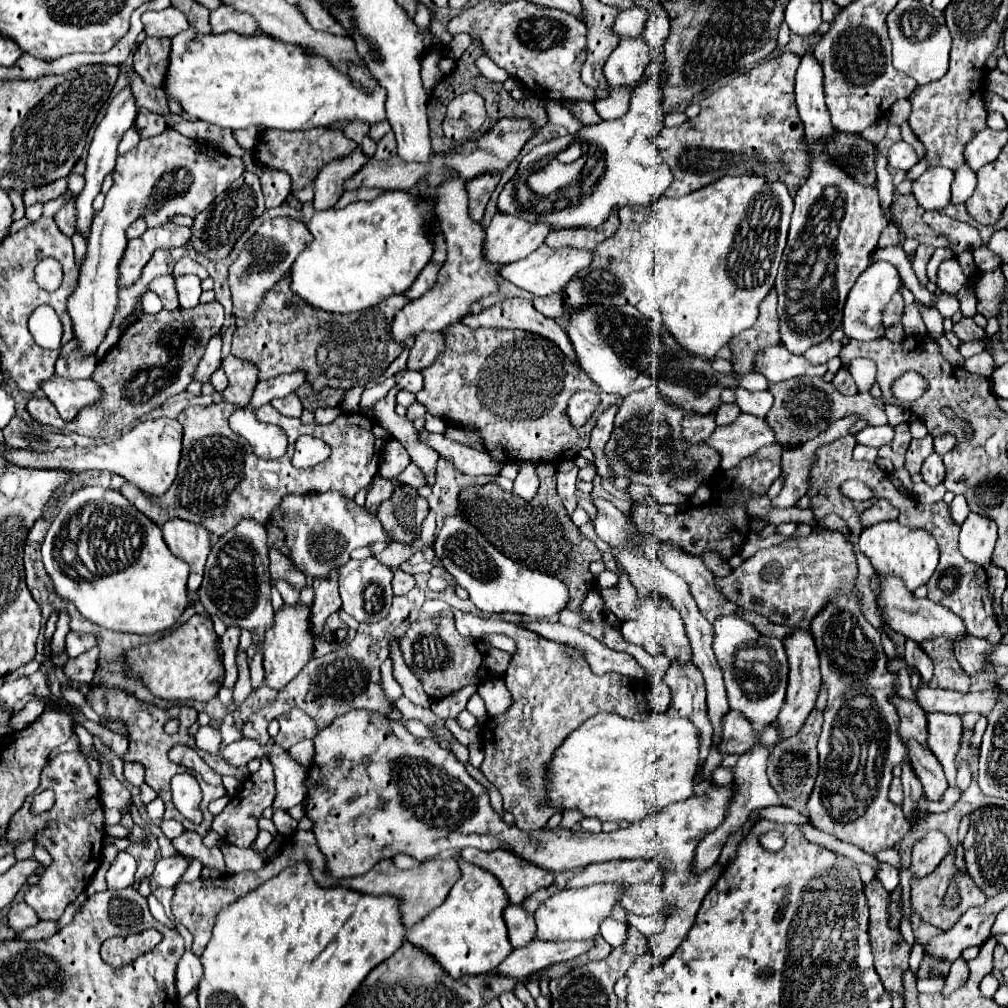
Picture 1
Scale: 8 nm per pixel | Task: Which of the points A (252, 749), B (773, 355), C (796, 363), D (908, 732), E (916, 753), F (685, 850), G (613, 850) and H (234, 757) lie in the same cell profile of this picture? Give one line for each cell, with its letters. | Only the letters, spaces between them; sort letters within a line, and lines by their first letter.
A H
B C
D
E
F G

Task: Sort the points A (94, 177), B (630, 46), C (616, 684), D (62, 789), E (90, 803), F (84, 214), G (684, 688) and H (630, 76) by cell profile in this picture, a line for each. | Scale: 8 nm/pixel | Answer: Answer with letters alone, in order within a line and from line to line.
A F
B H
C
D E
G

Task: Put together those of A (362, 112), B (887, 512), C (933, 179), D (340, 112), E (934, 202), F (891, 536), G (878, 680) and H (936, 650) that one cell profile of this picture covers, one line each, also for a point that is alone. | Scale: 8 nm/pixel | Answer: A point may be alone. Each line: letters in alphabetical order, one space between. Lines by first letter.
A D
B
C E
F
G
H

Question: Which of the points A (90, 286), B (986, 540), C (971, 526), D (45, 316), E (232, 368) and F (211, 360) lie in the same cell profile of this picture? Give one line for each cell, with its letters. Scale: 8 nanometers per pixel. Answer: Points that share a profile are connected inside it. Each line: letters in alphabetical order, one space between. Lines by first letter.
A
B C
D
E
F

